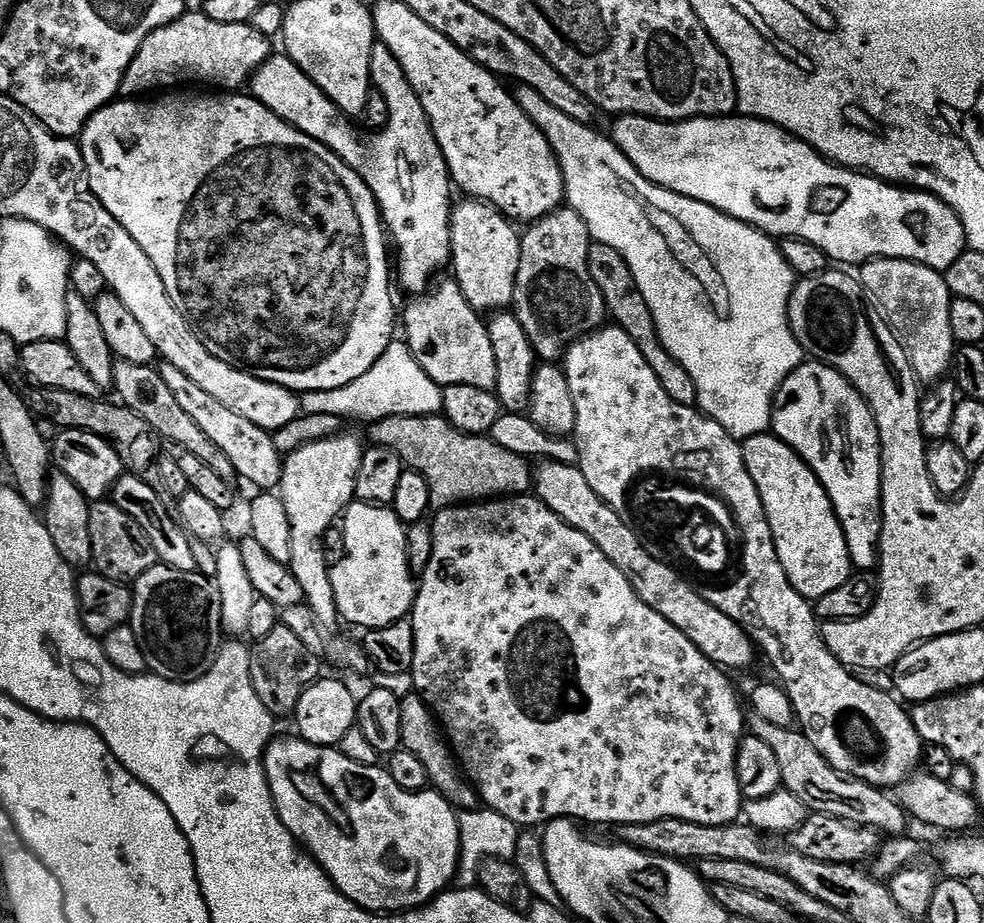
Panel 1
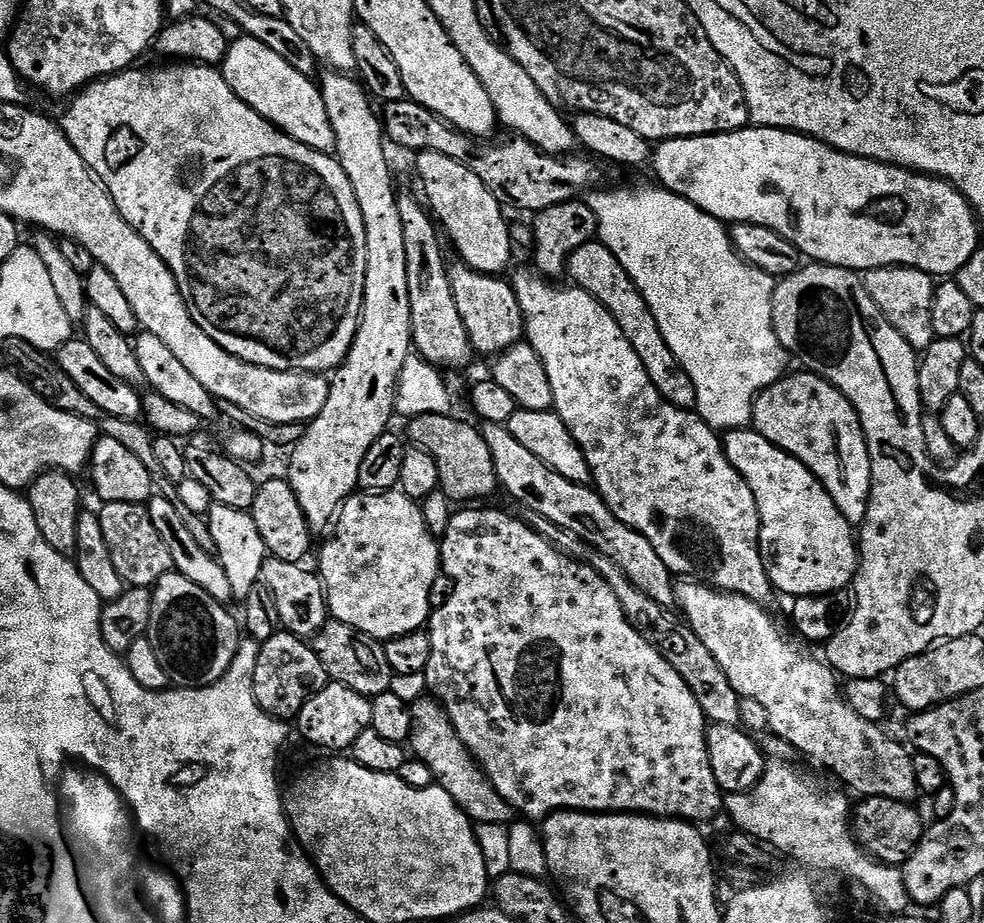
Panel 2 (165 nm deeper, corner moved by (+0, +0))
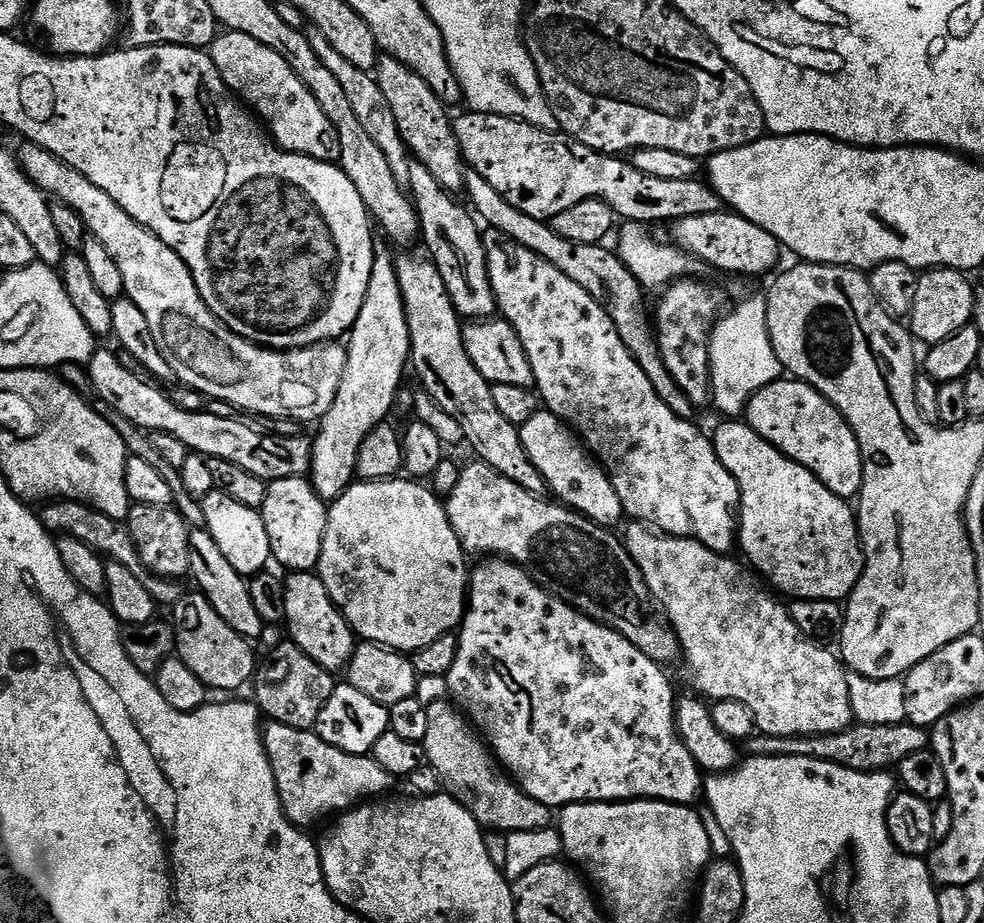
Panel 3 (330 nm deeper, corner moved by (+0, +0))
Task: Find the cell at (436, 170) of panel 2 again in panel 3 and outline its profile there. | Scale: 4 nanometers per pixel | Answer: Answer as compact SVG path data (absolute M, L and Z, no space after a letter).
M381 55L376 61L374 75L382 94L386 94L386 102L390 102L394 122L398 122L398 130L409 153L415 160L422 162L422 166L426 166L426 170L430 170L438 182L442 182L446 191L463 193L466 171L464 155L452 129L453 117L448 116L449 109L444 101L438 98L438 94L434 94L434 90L430 90L430 86L426 86L426 82L422 82L422 78L418 78L418 74L414 74L414 70L393 56Z

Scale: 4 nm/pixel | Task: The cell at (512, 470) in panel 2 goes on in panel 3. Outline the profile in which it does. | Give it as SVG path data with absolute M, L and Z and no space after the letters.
M412 254L395 257L396 273L398 286L402 286L402 302L410 330L410 364L413 369L416 367L416 376L424 383L421 384L423 391L432 396L434 402L438 402L438 406L442 406L442 410L458 422L458 426L462 426L467 447L472 447L483 463L510 478L510 482L518 482L522 490L543 493L546 488L544 479L522 446L519 427L506 422L506 418L498 414L492 385L478 374L474 362L470 362L470 354L466 354L462 317L456 312L454 302L450 302L446 282L442 274L438 274L438 266L427 255L408 255Z

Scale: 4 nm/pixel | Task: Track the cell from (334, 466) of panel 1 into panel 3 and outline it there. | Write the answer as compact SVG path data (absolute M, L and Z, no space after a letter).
M384 244L375 245L370 286L366 286L362 310L346 340L348 361L338 394L330 410L319 421L320 429L312 440L310 479L314 490L325 502L337 500L354 483L358 450L362 442L366 442L366 434L389 419L400 383L404 380L404 367L407 369L410 364L412 343L402 302L402 286L398 286L393 249Z

